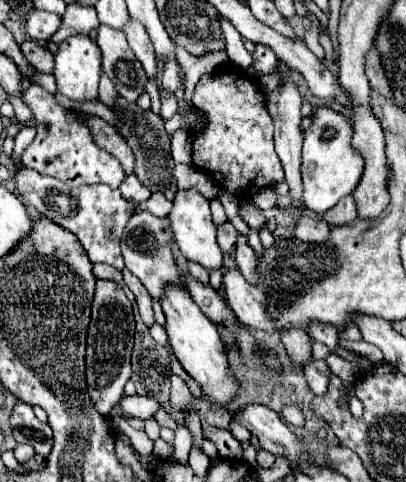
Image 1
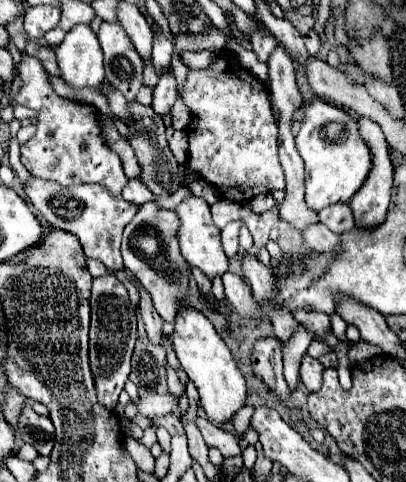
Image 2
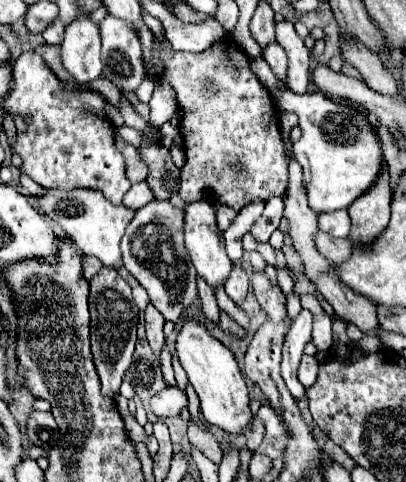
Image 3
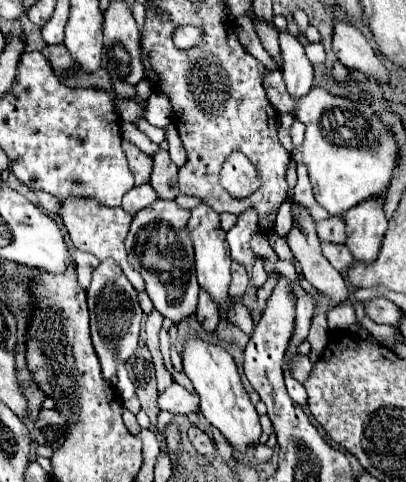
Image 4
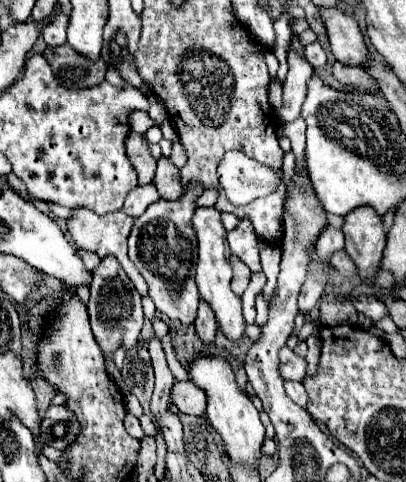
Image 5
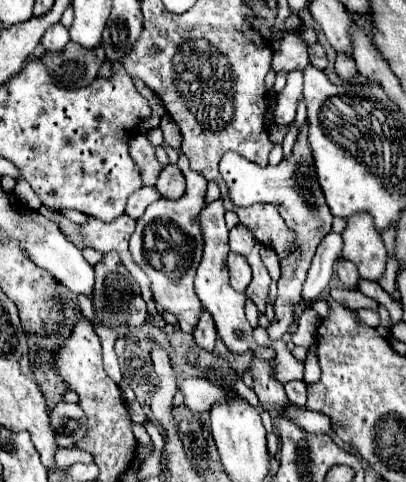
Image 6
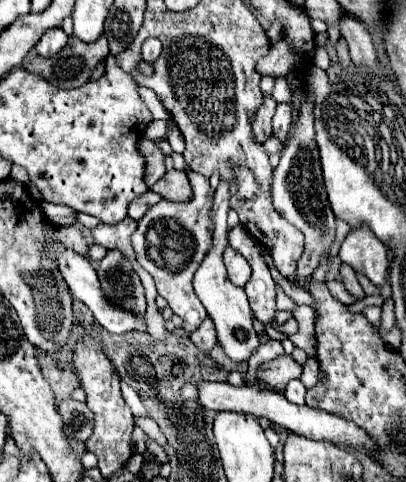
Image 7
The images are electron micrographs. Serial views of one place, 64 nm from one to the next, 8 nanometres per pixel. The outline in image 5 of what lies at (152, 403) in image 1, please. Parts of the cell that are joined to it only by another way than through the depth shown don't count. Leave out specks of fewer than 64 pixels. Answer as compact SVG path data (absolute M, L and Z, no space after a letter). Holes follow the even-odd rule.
M192 380L176 382L172 388L172 404L184 414L202 416L206 412L206 402L208 402L206 392L198 388Z

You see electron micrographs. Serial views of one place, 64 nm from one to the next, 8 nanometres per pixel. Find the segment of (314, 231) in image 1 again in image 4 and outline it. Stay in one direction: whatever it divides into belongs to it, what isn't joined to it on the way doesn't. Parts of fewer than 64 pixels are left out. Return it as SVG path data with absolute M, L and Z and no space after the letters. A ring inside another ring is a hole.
M322 244L322 252L324 252L324 256L330 260L330 264L338 270L338 272L346 272L350 266L352 266L352 262L354 262L354 258L352 258L352 254L348 252L348 248L342 244L342 246L336 246L336 244Z

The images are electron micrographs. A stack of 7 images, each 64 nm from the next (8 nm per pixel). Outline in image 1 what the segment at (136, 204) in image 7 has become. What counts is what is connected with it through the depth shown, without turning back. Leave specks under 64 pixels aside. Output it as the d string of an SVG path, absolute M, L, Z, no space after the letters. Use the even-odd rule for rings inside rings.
M132 174L124 180L124 184L120 186L120 192L122 192L122 198L128 200L128 202L134 202L134 204L142 204L150 198L150 190L146 186L140 184L140 180Z

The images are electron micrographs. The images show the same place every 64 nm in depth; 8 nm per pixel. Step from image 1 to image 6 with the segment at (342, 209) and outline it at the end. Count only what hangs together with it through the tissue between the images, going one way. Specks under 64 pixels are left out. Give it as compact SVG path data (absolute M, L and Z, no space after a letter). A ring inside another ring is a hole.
M330 232L320 248L316 250L316 256L312 260L312 268L308 270L308 278L304 282L302 296L306 300L318 300L322 298L322 292L328 288L328 282L334 274L334 262L340 256L342 248L342 236L336 232Z

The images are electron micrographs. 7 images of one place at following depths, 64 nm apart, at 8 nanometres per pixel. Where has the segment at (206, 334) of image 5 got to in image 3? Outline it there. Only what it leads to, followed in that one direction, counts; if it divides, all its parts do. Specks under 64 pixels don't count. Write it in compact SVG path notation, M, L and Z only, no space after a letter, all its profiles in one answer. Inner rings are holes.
M198 280L198 296L202 300L202 314L204 314L204 318L208 318L212 324L218 324L220 308L216 304L214 292L208 288L208 284L204 284L204 280Z

